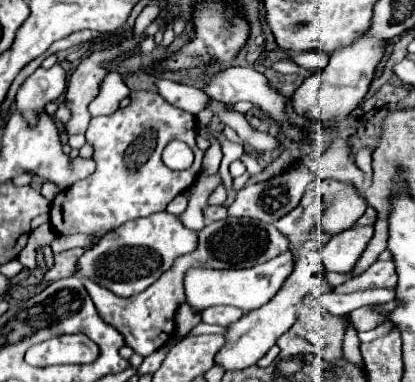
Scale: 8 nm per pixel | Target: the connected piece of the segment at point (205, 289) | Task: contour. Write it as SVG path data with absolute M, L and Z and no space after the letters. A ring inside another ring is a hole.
M286 252L274 260L268 260L264 264L242 268L242 270L208 270L208 268L192 268L188 270L188 276L184 280L186 286L186 300L192 308L204 310L208 306L236 306L242 312L256 310L270 302L274 294L280 290L284 280L292 274L292 252Z

